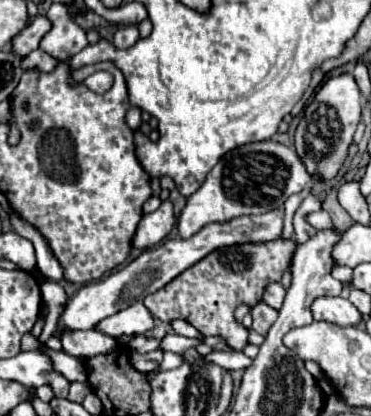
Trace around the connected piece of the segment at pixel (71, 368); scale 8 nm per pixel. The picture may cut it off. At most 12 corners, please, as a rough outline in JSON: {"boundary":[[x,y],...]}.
{"boundary":[[56,350],[50,354],[56,370],[70,382],[86,382],[84,364]]}

